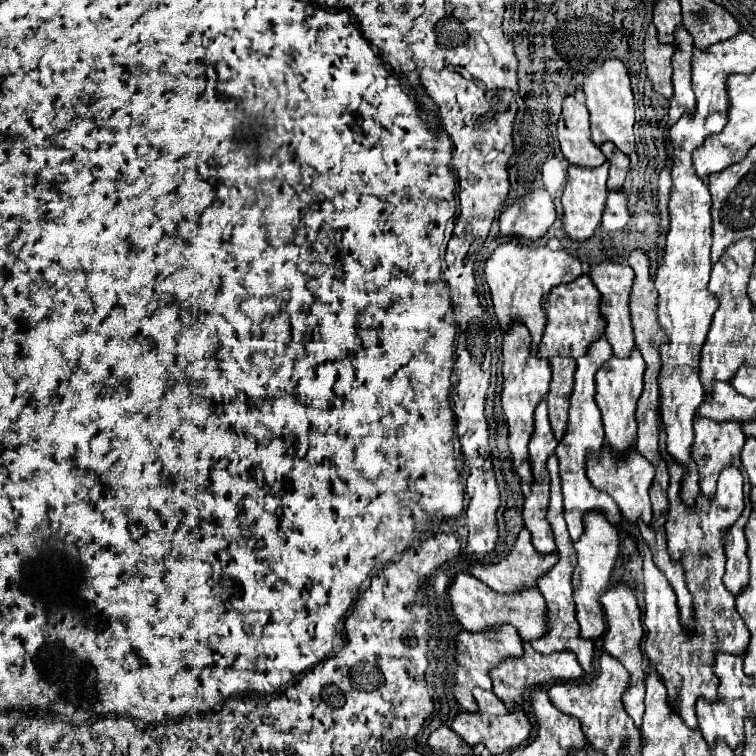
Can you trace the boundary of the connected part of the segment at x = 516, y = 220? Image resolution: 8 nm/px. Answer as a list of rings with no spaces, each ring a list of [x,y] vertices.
[[[535,190],[513,206],[505,208],[499,218],[501,236],[509,236],[521,244],[537,242],[555,222],[555,206],[547,190]]]

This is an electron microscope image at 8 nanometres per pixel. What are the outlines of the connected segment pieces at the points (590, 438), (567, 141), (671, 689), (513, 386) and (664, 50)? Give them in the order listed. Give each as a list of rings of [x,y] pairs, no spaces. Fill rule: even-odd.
[[[601,336],[599,340],[595,340],[589,346],[587,354],[577,358],[575,386],[573,386],[571,408],[569,408],[569,428],[567,428],[565,438],[559,442],[559,446],[555,450],[555,454],[559,458],[559,476],[561,476],[561,486],[563,486],[565,520],[567,520],[573,542],[579,540],[579,536],[585,532],[583,520],[589,512],[603,514],[613,526],[619,526],[619,522],[621,522],[619,508],[615,508],[615,502],[611,500],[611,496],[603,496],[603,492],[595,492],[595,488],[591,488],[591,482],[587,480],[587,474],[585,474],[587,456],[593,454],[597,458],[599,448],[603,446],[603,424],[599,420],[599,408],[595,408],[595,398],[593,398],[595,396],[595,374],[611,356],[613,356],[611,344],[607,342],[605,336]]]
[[[567,96],[563,102],[563,112],[557,122],[557,138],[565,158],[573,166],[599,168],[605,162],[601,150],[591,144],[589,138],[589,112],[585,104]]]
[[[661,430],[661,442],[659,442],[661,454],[665,462],[669,464],[669,510],[665,520],[665,532],[667,532],[667,544],[669,554],[675,556],[675,560],[683,562],[685,568],[685,580],[687,588],[693,594],[693,608],[695,608],[695,628],[693,632],[685,632],[679,624],[677,616],[677,600],[673,589],[663,573],[651,560],[651,552],[645,546],[645,560],[643,560],[643,574],[645,574],[645,626],[647,626],[647,638],[645,638],[645,652],[649,658],[649,666],[657,670],[657,674],[663,678],[663,684],[667,688],[667,698],[671,710],[689,726],[699,728],[695,718],[695,702],[697,698],[705,696],[707,700],[719,700],[717,688],[719,678],[713,672],[715,654],[717,652],[729,652],[735,656],[745,656],[751,634],[743,620],[737,620],[735,600],[733,594],[723,586],[723,566],[725,566],[725,550],[723,550],[723,534],[729,530],[729,526],[735,524],[735,520],[743,512],[743,476],[739,468],[727,466],[723,470],[723,476],[719,476],[717,492],[713,498],[699,496],[695,502],[695,508],[687,508],[685,504],[679,504],[679,480],[683,470],[679,464],[671,460],[665,452],[665,432]]]
[[[511,324],[509,332],[505,334],[503,340],[503,392],[501,392],[501,404],[503,404],[503,414],[509,426],[509,452],[511,452],[511,464],[513,470],[519,474],[523,484],[533,484],[531,476],[531,466],[529,466],[529,436],[533,432],[533,410],[541,402],[541,398],[547,396],[549,384],[551,384],[551,366],[549,360],[535,358],[529,354],[529,344],[531,336],[523,324]]]
[[[651,24],[647,28],[647,36],[645,36],[643,60],[645,60],[647,76],[653,82],[655,92],[660,93],[667,99],[671,99],[673,96],[673,67],[671,64],[671,56],[673,54],[675,54],[675,46],[659,44],[657,30]]]

